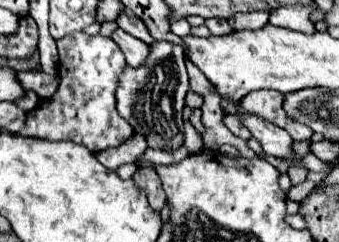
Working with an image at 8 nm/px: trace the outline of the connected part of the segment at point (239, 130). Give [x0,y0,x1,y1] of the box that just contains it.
[224,114,250,140]

